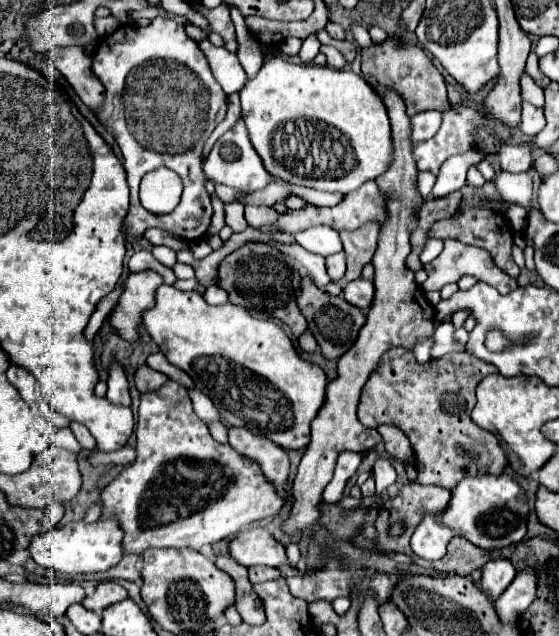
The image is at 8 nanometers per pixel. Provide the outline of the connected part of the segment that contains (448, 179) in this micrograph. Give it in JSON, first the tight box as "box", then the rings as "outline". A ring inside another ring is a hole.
{"box":[432,149,484,198],"outline":[[[470,149],[462,155],[454,155],[442,163],[436,185],[432,187],[432,197],[440,198],[450,194],[450,191],[458,191],[466,183],[466,171],[478,163],[484,155],[476,149]]]}

